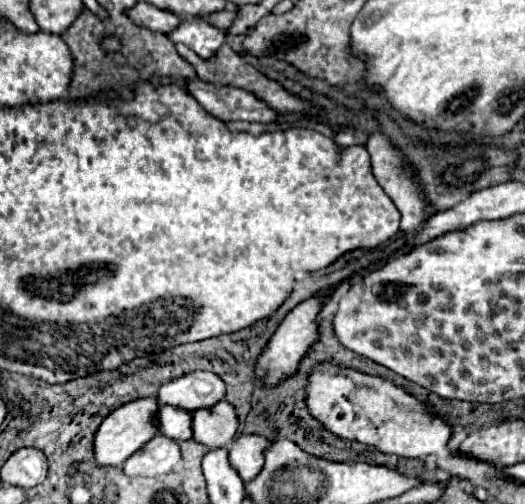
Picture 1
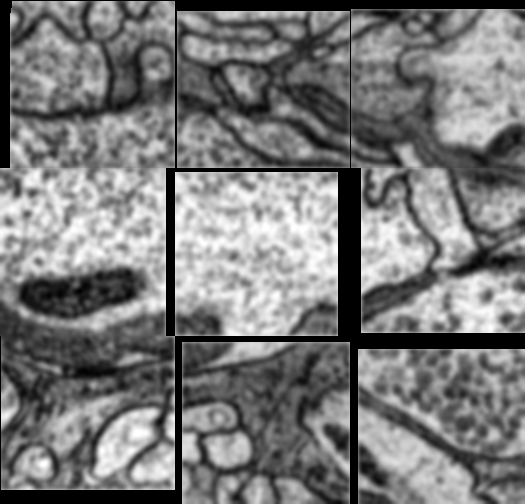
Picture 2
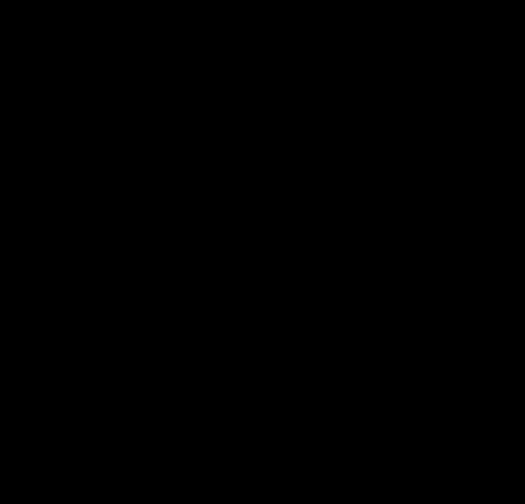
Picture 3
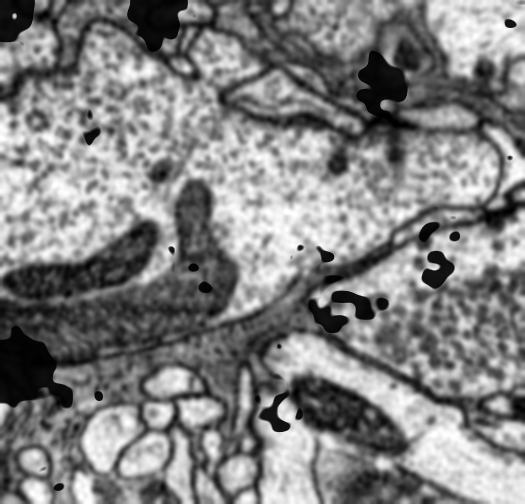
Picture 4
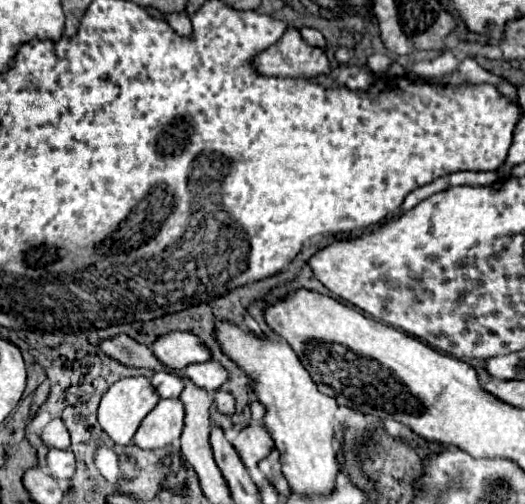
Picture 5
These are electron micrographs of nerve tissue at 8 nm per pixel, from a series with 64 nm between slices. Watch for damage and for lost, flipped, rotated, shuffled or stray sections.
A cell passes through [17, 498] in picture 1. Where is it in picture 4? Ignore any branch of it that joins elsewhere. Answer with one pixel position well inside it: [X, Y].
[39, 492]

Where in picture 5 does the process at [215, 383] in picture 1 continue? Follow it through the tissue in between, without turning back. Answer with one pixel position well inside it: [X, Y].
[175, 350]

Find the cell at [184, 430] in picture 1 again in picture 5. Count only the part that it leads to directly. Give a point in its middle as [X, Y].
[167, 385]

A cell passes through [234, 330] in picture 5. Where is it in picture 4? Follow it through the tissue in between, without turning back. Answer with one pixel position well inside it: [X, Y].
[287, 494]

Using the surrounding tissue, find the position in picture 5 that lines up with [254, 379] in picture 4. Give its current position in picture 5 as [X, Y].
[269, 347]

